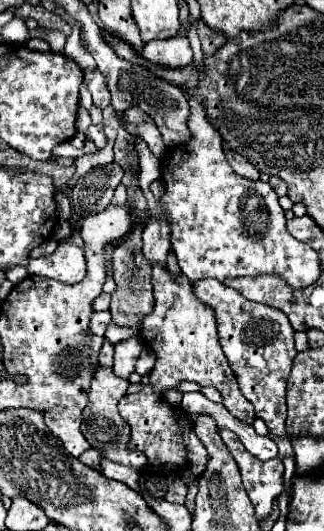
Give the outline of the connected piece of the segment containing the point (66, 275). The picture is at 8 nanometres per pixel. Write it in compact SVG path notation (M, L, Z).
M60 242L50 256L40 256L28 262L28 272L36 276L54 278L66 284L76 284L86 276L86 258L84 252L70 244Z

